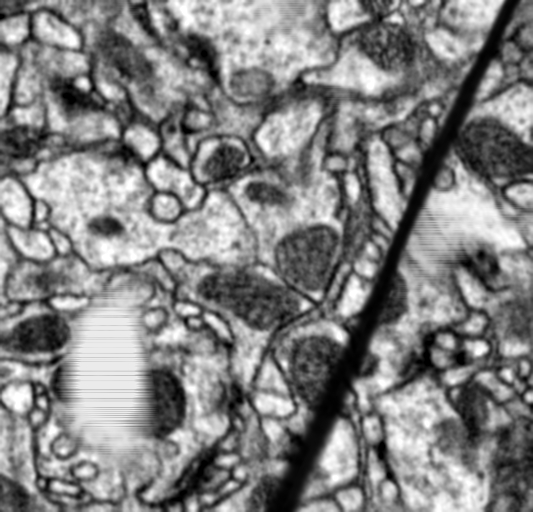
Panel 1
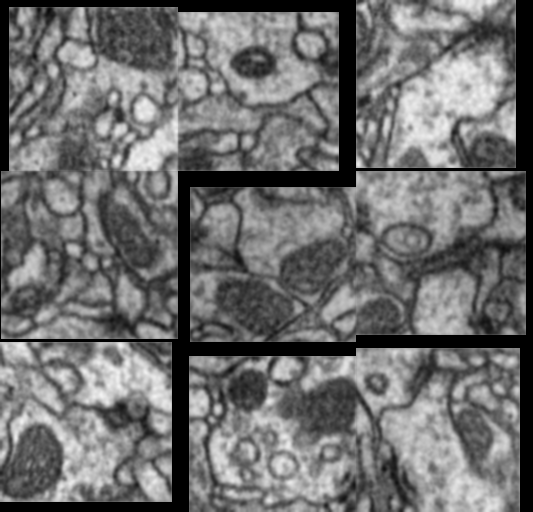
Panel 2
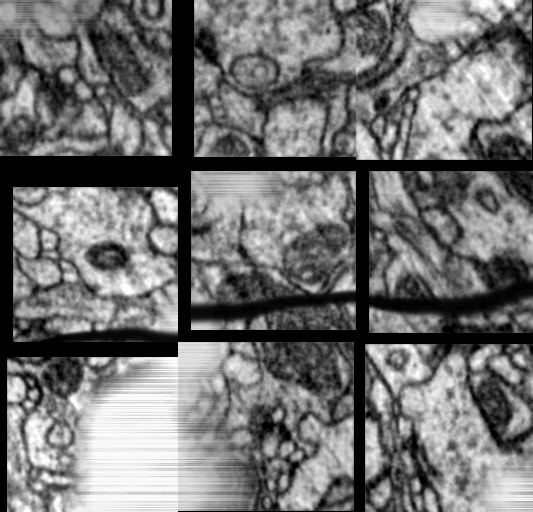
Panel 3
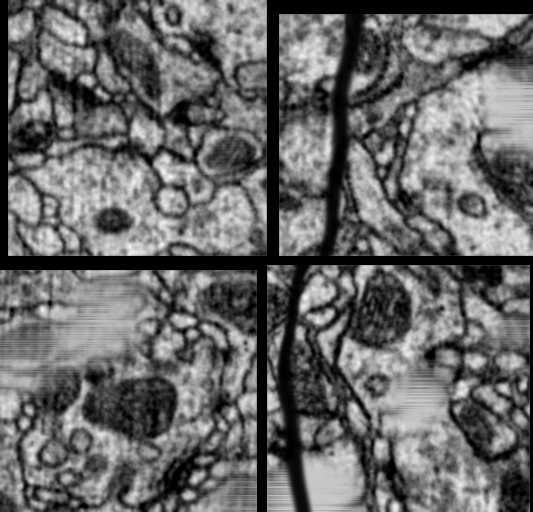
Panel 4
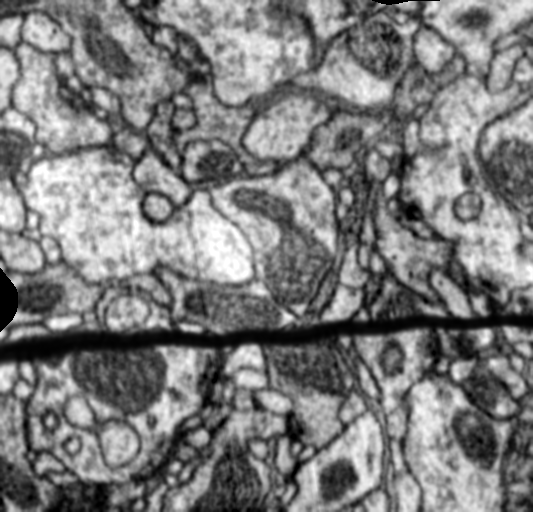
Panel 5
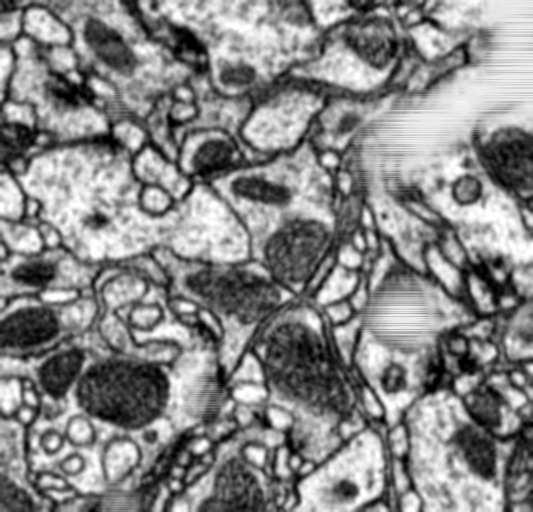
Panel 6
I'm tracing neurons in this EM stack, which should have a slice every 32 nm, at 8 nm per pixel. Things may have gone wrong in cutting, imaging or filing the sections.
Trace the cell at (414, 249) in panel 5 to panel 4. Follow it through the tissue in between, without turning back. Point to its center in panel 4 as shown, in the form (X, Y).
(389, 222)

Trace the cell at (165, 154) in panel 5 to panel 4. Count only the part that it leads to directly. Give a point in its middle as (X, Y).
(177, 143)

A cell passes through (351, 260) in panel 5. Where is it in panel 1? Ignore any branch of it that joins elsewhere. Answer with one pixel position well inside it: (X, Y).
(368, 271)

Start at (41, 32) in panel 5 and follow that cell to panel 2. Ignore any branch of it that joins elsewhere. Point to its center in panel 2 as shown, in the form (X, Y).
(62, 199)

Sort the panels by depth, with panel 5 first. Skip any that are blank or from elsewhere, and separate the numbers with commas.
5, 6, 1, 4, 3, 2

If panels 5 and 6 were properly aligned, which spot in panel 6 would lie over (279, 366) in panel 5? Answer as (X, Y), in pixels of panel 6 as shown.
(281, 385)

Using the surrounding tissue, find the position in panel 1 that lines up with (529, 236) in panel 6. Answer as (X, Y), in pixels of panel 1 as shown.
(507, 225)

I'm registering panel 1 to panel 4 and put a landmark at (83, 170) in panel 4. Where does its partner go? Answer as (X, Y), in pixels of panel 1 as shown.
(74, 174)

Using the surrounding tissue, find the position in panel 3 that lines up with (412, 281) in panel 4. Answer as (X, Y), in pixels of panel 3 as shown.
(441, 287)

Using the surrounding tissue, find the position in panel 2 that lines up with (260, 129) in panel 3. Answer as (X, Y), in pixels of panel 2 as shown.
(412, 294)

